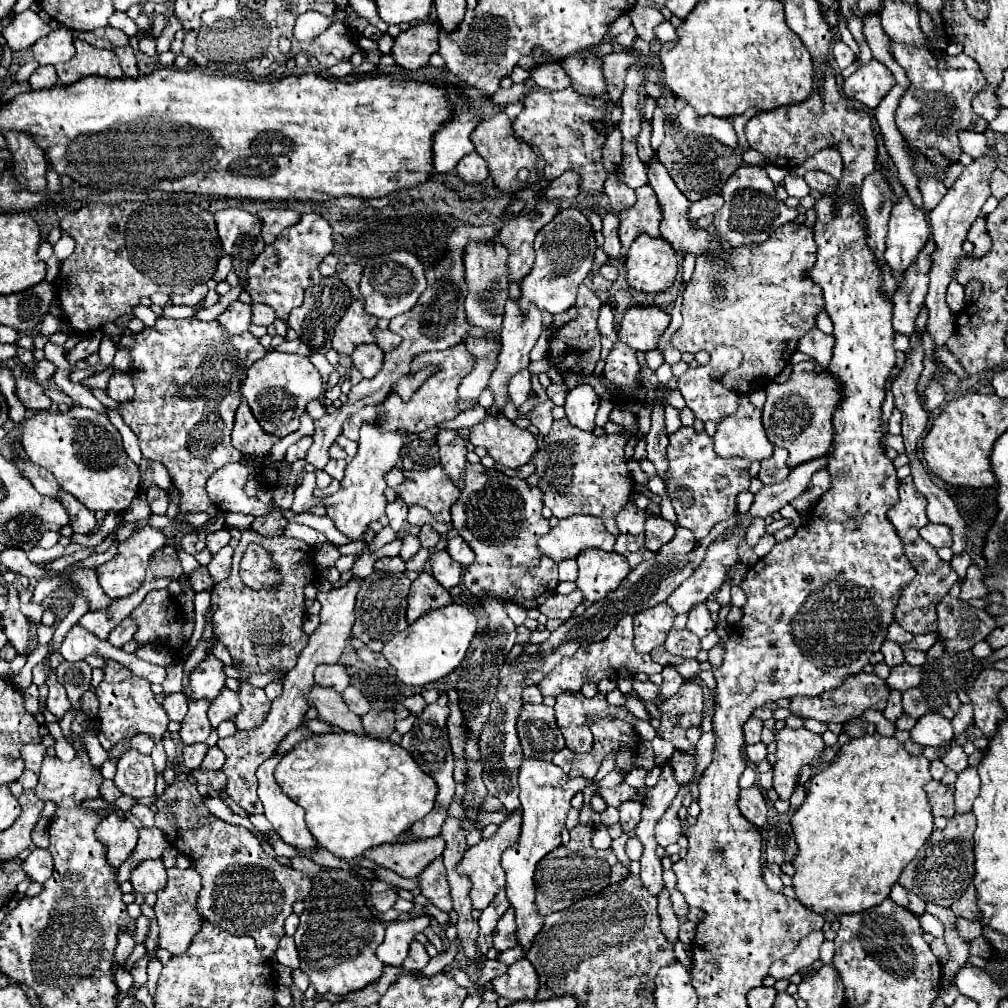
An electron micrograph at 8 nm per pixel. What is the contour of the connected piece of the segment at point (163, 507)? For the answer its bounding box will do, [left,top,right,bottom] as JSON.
[146,484,168,514]

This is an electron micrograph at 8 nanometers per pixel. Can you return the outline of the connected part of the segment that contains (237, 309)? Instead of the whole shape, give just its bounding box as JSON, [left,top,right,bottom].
[218,300,252,334]

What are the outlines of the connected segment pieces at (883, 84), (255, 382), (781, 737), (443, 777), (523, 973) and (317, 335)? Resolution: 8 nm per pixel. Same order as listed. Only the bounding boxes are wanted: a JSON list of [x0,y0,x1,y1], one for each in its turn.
[[844,60,896,108],[240,350,324,438],[774,728,824,800],[398,694,454,842],[490,958,538,1002],[288,276,352,352]]

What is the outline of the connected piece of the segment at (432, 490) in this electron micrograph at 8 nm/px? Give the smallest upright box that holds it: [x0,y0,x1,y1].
[394,464,460,522]

